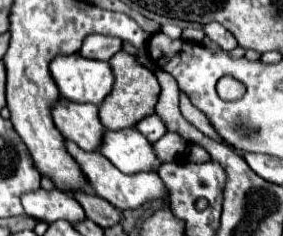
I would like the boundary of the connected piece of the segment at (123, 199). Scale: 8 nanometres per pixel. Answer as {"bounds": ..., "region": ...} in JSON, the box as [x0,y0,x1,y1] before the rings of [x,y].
{"bounds":[66,140,168,210],"region":[[[66,140],[66,150],[70,152],[70,156],[76,160],[76,164],[80,166],[82,174],[86,176],[88,184],[90,184],[90,190],[108,200],[110,204],[114,204],[116,208],[120,210],[126,210],[126,208],[138,208],[144,200],[166,200],[168,192],[166,192],[166,186],[162,184],[160,176],[156,172],[138,172],[138,174],[122,174],[116,166],[112,166],[102,154],[98,152],[86,152],[82,148],[78,148],[74,142]]]}

